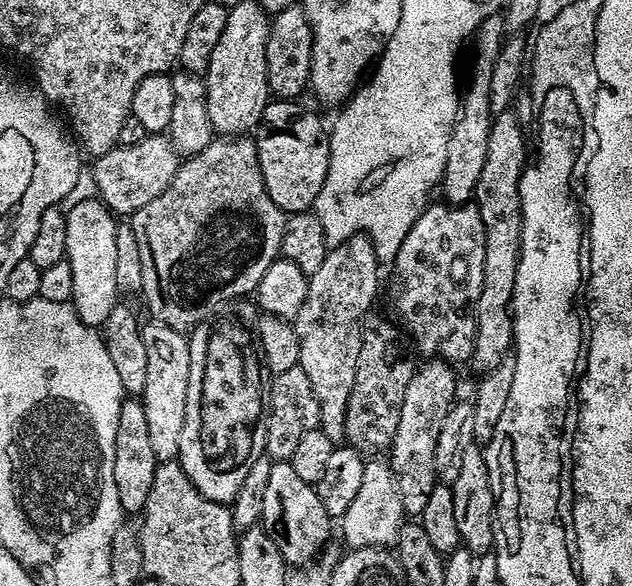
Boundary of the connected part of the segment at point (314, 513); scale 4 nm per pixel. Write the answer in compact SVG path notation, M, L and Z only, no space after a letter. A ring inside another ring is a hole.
M290 462L273 463L266 483L265 501L262 505L262 527L274 538L274 546L289 566L311 564L329 543L330 517L318 498L315 487L298 478ZM328 540L328 541L327 541Z

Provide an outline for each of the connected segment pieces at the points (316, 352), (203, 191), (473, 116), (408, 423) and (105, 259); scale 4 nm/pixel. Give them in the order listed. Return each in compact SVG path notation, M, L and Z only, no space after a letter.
M351 236L346 242L331 245L322 266L308 277L306 302L302 302L302 310L294 318L296 332L300 335L298 366L310 374L310 386L314 386L314 398L318 398L320 407L319 428L334 442L345 439L360 334L366 317L373 311L372 299L376 296L376 268L376 248L368 236Z
M247 135L216 138L206 150L187 157L170 186L130 217L142 257L142 297L156 315L153 317L172 328L191 330L221 306L255 293L262 274L280 256L285 219L286 214L266 190L255 139Z
M485 15L475 33L476 69L472 72L472 81L468 89L463 89L458 104L458 119L452 125L452 137L448 143L446 166L444 167L443 199L452 204L467 204L473 199L478 178L482 174L482 162L486 162L486 142L494 131L494 113L490 110L490 74L496 65L496 59L506 41L506 25L503 15Z
M443 358L429 360L432 360L429 364L421 368L419 365L418 370L412 373L406 402L402 402L402 415L398 417L398 434L394 434L390 449L392 473L396 476L398 494L402 498L404 515L408 518L418 518L422 510L426 510L430 490L434 490L438 482L434 470L434 445L438 443L438 430L442 430L449 407L457 399L453 365Z
M98 198L81 202L67 211L66 258L74 275L72 304L80 320L95 328L104 324L120 298L117 286L114 220L111 220L111 215L108 217L106 214L108 215L107 205Z

